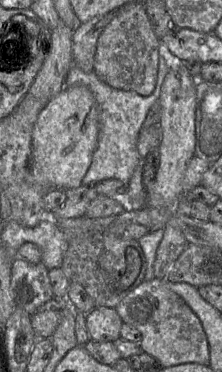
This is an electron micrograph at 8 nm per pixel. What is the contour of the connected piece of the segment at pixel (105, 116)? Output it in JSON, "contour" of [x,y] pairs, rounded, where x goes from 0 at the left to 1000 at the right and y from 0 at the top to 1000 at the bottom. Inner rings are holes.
{"contour":[[[734,148],[716,151],[707,223],[689,247],[662,258],[604,245],[518,239],[455,218],[414,188],[401,196],[324,175],[293,210],[288,234],[378,228],[414,247],[446,290],[446,358],[437,395],[414,419],[405,449],[369,484],[369,497],[432,497],[486,481],[532,481],[581,492],[626,438],[617,379],[640,333],[676,288],[716,266],[725,231],[761,183]]]}

